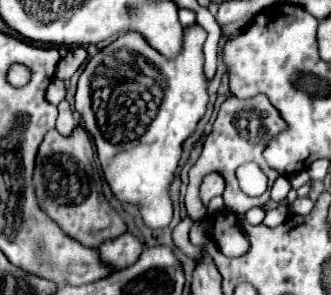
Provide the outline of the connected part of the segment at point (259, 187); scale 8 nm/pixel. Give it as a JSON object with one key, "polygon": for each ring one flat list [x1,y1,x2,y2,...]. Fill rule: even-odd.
{"polygon":[[246,163,240,167,240,183,248,195,262,195,268,187,268,179,256,163]]}

